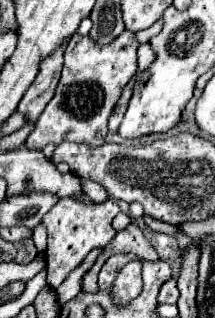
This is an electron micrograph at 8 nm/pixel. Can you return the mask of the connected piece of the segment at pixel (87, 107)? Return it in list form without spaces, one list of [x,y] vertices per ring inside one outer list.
[[[124,32],[116,42],[108,46],[100,46],[92,42],[88,36],[74,34],[68,42],[64,54],[64,70],[58,82],[56,94],[50,104],[40,114],[34,132],[26,140],[26,148],[42,148],[46,144],[60,144],[60,142],[78,142],[86,146],[102,146],[108,134],[108,118],[122,94],[126,82],[136,74],[136,50],[138,40],[132,32]]]

